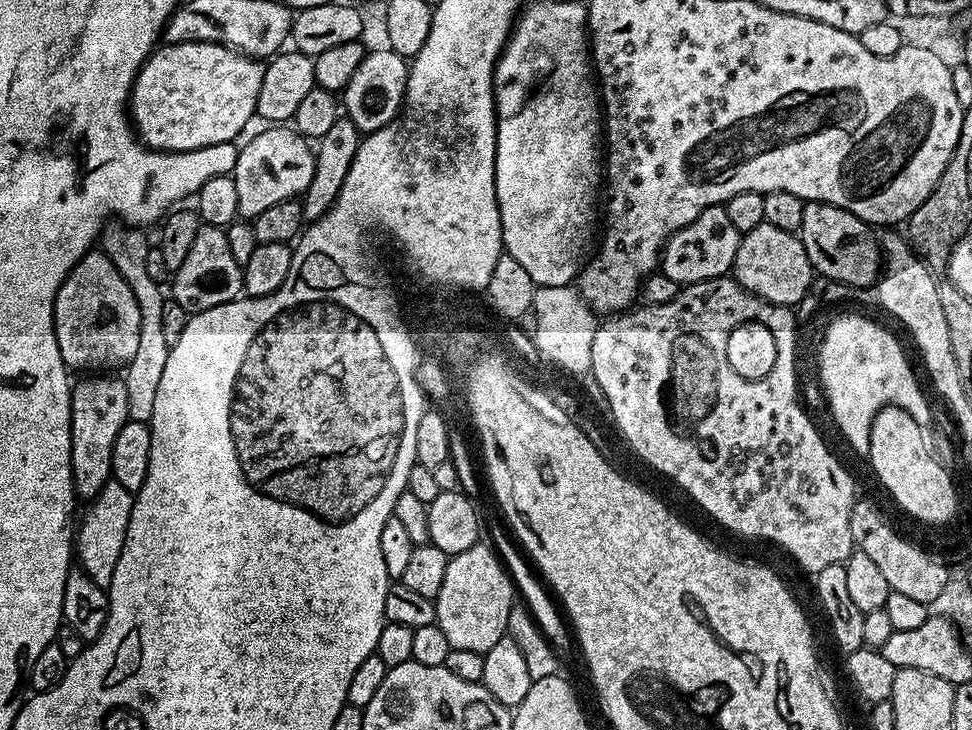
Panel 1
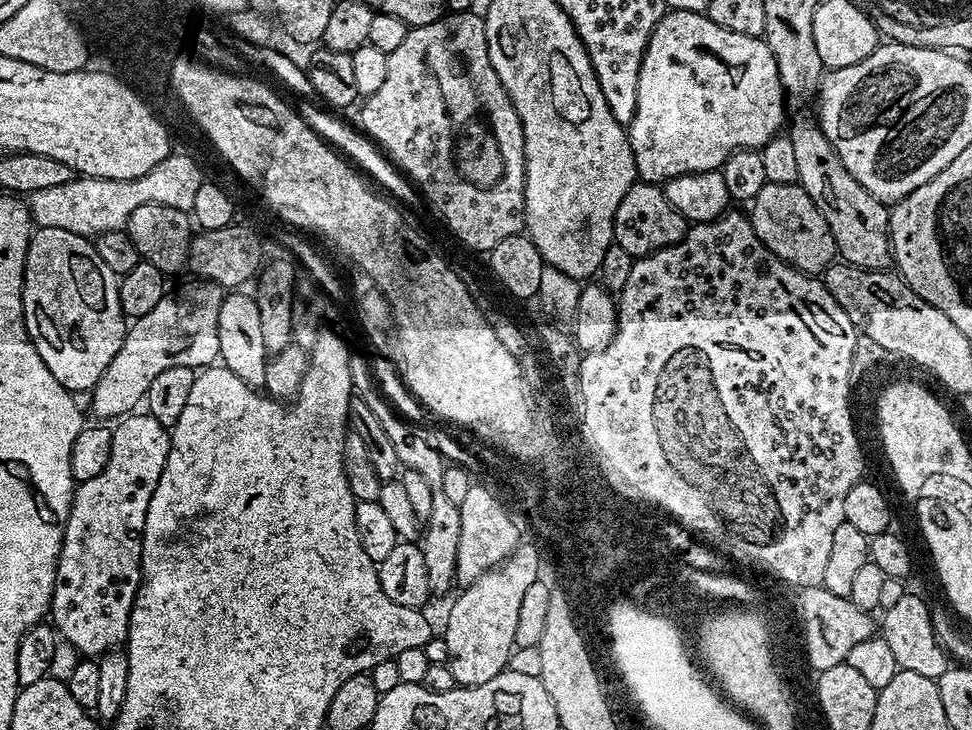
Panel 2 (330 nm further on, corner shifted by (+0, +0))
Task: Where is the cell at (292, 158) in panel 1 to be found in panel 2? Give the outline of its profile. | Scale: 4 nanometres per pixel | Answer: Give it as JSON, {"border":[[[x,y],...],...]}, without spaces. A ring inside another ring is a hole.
{"border":[[[212,281],[194,282],[178,292],[167,293],[149,314],[137,317],[127,327],[122,346],[91,389],[92,410],[96,417],[116,420],[131,413],[133,407],[143,401],[152,380],[168,369],[200,370],[219,359],[218,314],[226,292]]]}

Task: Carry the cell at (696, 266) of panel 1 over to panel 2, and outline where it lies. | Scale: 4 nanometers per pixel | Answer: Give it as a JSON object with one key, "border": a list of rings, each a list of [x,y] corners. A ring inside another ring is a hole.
{"border":[[[637,182],[630,186],[630,190],[626,190],[626,198],[618,202],[612,234],[617,249],[620,247],[631,258],[639,258],[678,243],[689,227],[689,221],[669,202],[661,185]]]}

